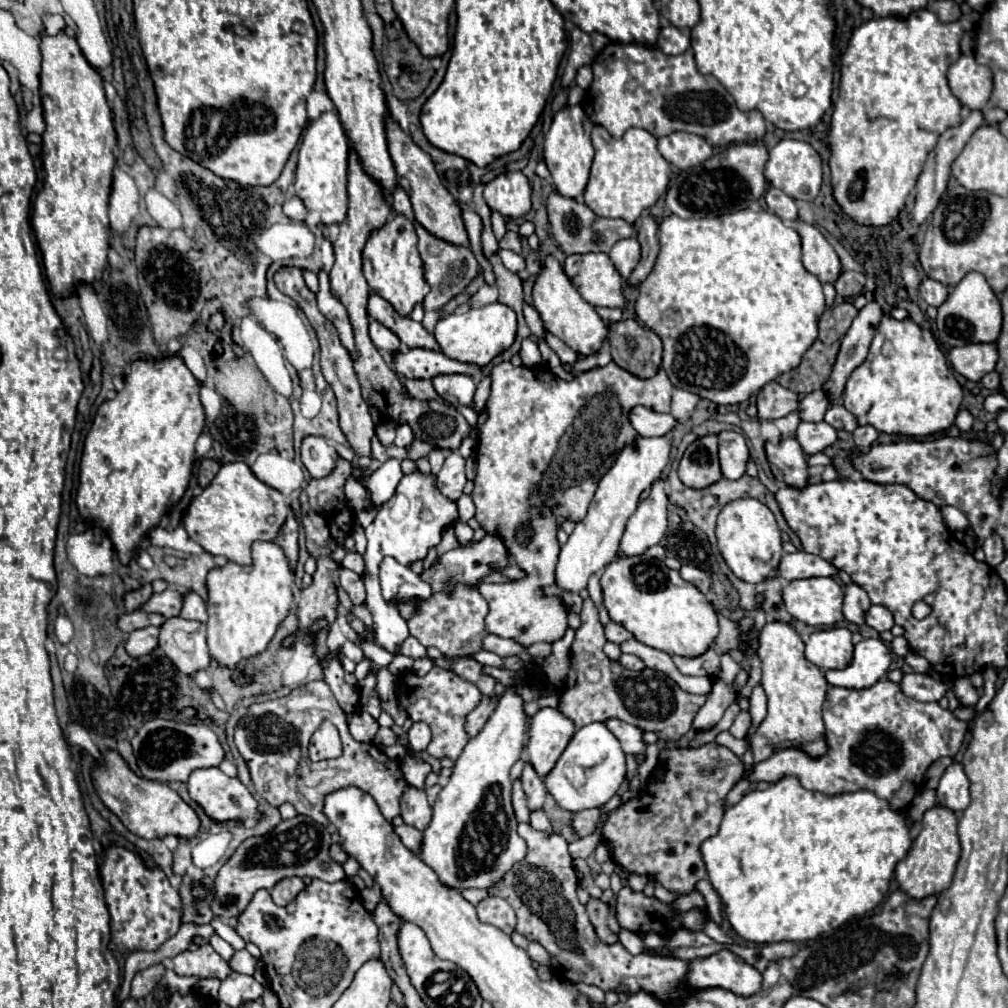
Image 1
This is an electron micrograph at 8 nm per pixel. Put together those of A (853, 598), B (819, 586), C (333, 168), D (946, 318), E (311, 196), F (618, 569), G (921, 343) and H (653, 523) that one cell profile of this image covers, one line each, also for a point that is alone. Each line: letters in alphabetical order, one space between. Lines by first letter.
A
B
C E
D
F
G
H

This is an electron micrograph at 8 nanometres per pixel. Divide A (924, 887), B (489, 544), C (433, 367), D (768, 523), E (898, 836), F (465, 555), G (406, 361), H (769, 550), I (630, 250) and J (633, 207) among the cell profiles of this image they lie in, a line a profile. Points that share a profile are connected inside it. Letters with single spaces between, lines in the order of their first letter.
A
B F
C G
D H
E
I
J

